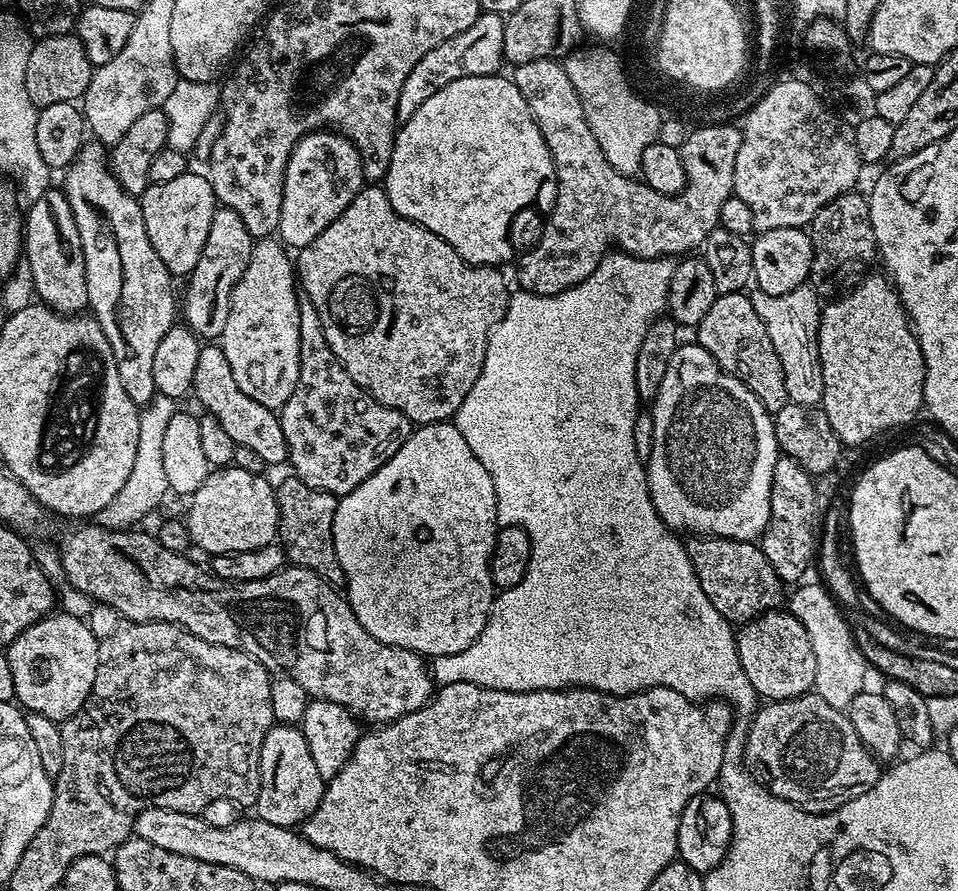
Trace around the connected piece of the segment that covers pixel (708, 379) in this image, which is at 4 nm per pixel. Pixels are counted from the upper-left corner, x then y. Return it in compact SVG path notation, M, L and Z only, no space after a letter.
M695 342L681 343L676 353L670 358L670 364L666 369L665 378L662 379L661 389L657 396L651 401L650 411L653 416L654 444L648 460L646 461L646 471L648 474L648 493L654 502L654 510L658 518L668 528L677 533L695 534L697 536L721 536L727 540L750 540L755 541L764 535L766 526L770 522L770 482L774 482L774 462L778 455L776 447L776 435L772 425L774 416L764 408L764 404L753 394L747 386L734 374L722 370L718 362L708 351Z

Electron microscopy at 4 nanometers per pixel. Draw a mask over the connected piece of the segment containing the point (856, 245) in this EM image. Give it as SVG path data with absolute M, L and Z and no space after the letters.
M860 190L843 192L838 194L838 198L826 202L822 206L822 210L818 210L818 214L812 219L810 235L812 238L812 274L810 283L821 297L832 298L841 290L851 288L857 280L861 279L869 271L868 263L872 259L874 261L877 259L878 249L874 238L874 226L870 222L870 206L868 205L867 195L863 191L861 193Z

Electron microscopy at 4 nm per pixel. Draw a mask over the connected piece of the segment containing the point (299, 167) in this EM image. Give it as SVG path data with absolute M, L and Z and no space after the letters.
M321 130L304 136L294 146L284 171L282 214L278 236L289 249L305 248L365 187L366 181L358 150L352 141L335 130Z

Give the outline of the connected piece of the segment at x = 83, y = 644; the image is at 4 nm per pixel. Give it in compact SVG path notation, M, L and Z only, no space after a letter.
M68 610L60 611L64 612L53 611L22 630L6 649L10 674L14 674L15 703L57 722L69 720L82 710L82 702L86 702L94 686L94 674L98 674L100 649L98 636Z

